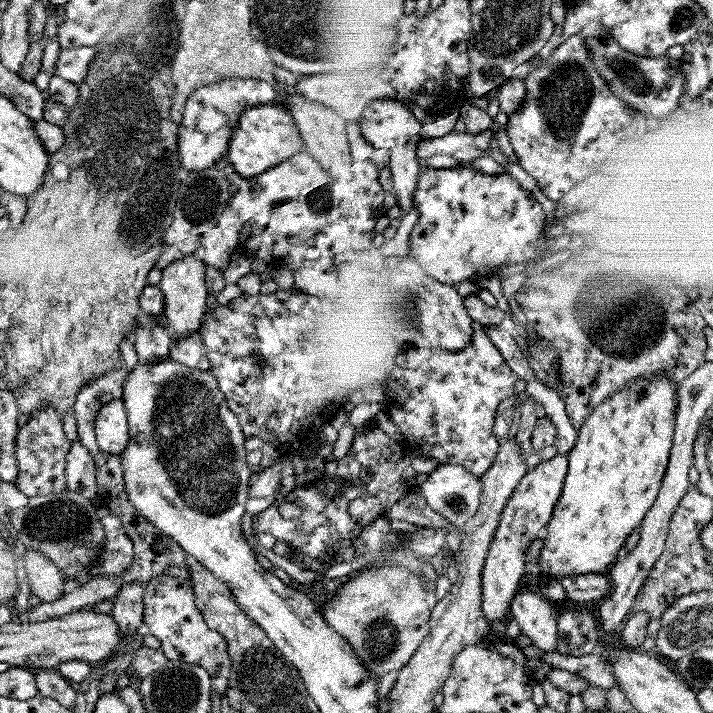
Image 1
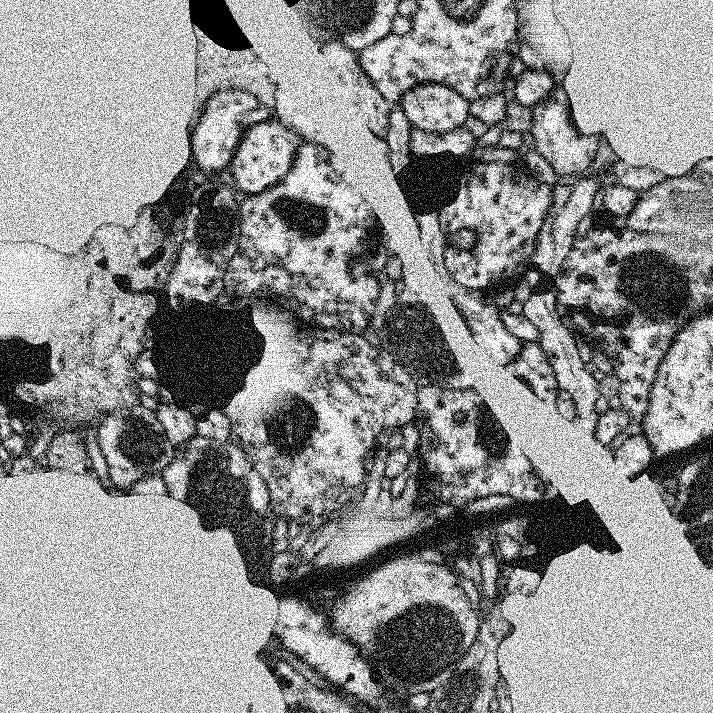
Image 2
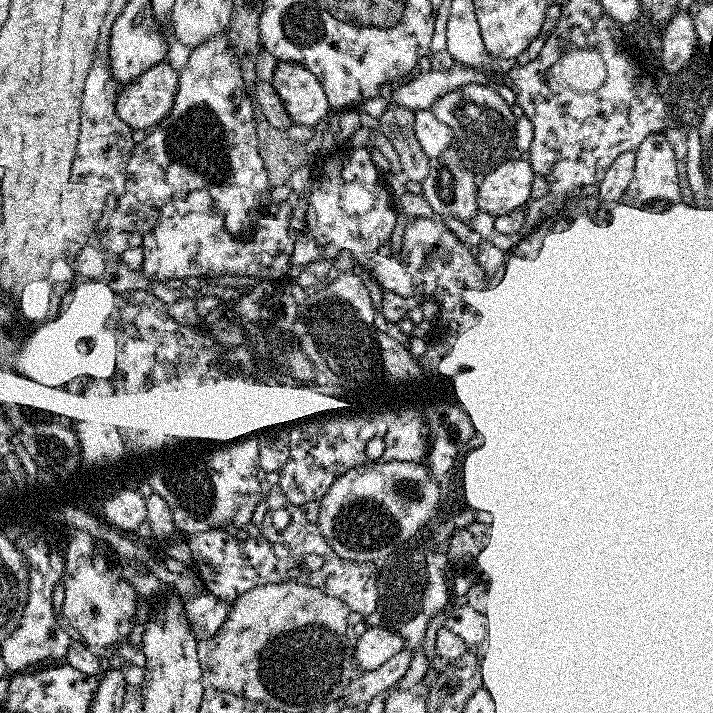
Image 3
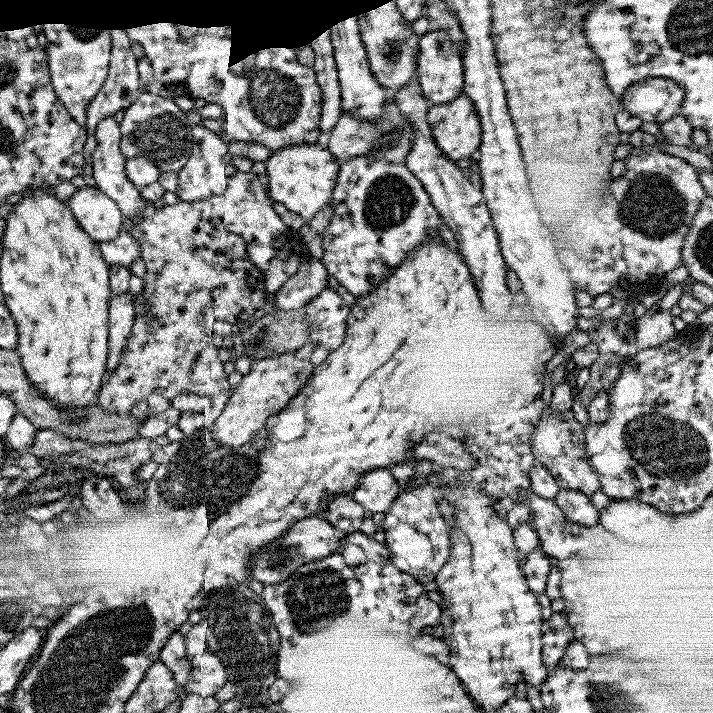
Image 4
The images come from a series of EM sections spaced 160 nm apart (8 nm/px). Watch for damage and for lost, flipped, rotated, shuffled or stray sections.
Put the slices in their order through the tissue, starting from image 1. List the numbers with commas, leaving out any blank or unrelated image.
1, 2, 3, 4

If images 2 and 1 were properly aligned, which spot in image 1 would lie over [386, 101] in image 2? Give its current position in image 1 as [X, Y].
[344, 119]

